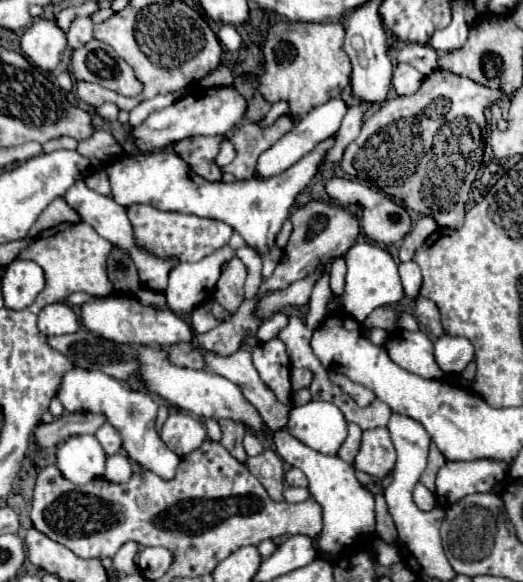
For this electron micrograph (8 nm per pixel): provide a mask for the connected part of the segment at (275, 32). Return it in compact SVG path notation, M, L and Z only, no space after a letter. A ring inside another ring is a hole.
M278 22L268 30L266 44L264 44L264 74L258 78L246 74L242 80L256 80L258 82L258 92L268 100L270 104L278 100L286 100L290 106L290 114L294 118L306 116L312 108L328 102L334 94L340 94L348 84L350 84L350 62L348 54L344 54L344 28L342 24L336 22L324 22L324 24L314 24L314 22Z

